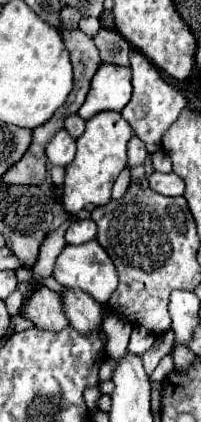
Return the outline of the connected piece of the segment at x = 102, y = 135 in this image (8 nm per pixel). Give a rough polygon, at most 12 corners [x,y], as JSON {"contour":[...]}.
{"contour":[[116,111],[86,121],[66,167],[64,211],[110,201],[134,133]]}

